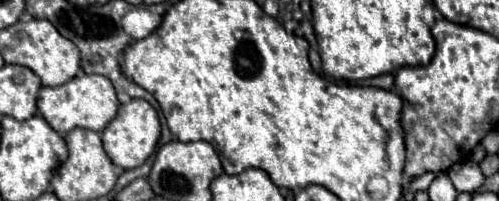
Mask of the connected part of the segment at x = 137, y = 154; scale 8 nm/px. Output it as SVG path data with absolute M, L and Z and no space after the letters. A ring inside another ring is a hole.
M133 99L127 105L119 107L115 119L103 129L103 147L109 159L121 169L135 169L147 161L155 151L161 137L161 123L157 111L145 99Z

